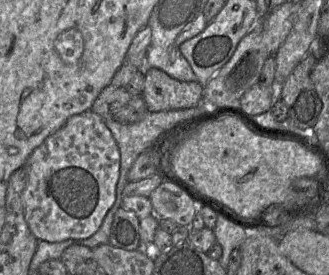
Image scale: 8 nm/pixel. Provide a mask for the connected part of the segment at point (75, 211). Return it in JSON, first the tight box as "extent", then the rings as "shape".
{"extent":[21,110,120,242],"shape":[[[91,110],[69,117],[60,129],[33,150],[21,167],[26,171],[26,185],[22,192],[25,220],[38,241],[62,242],[91,237],[99,230],[116,200],[120,174],[119,148],[105,120]]]}

